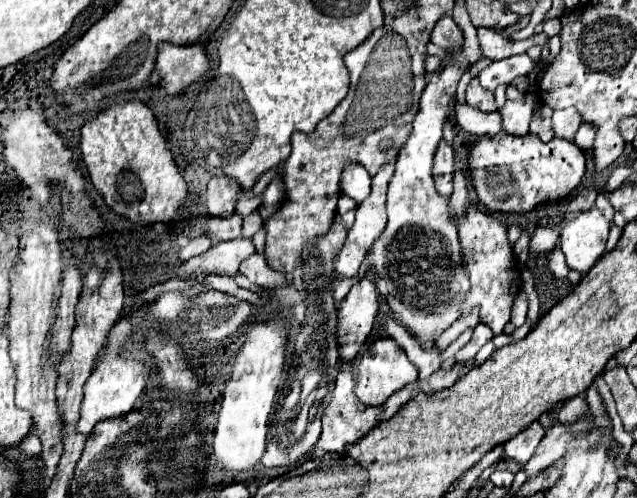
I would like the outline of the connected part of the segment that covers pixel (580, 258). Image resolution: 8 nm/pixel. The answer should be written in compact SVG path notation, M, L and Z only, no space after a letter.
M592 207L566 223L560 235L560 247L566 255L566 265L578 273L586 273L606 251L610 223Z

